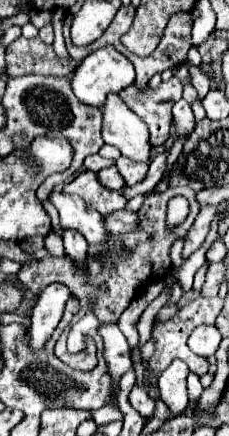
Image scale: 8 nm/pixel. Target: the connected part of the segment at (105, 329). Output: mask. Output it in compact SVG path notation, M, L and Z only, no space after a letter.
M100 323L98 333L104 339L104 359L108 363L108 373L112 377L112 393L106 399L108 407L118 407L116 395L120 391L120 379L122 375L132 369L132 359L130 359L130 345L126 343L126 337L118 329L116 323Z

